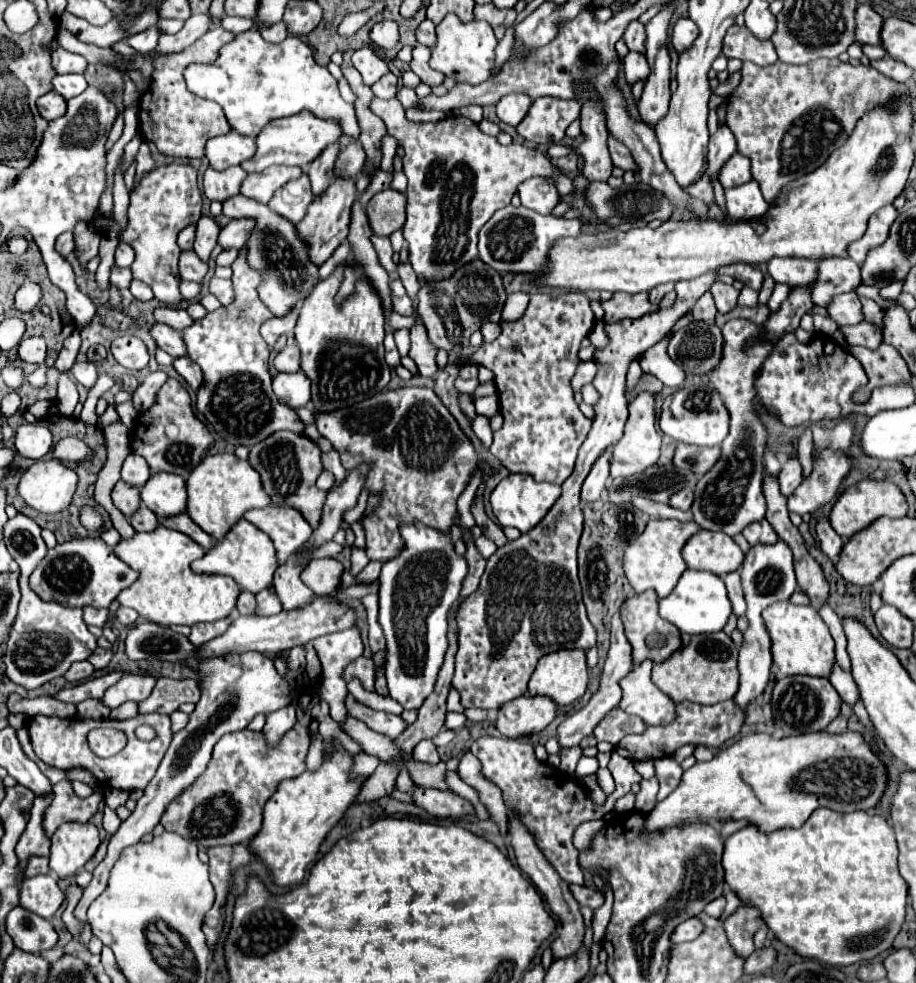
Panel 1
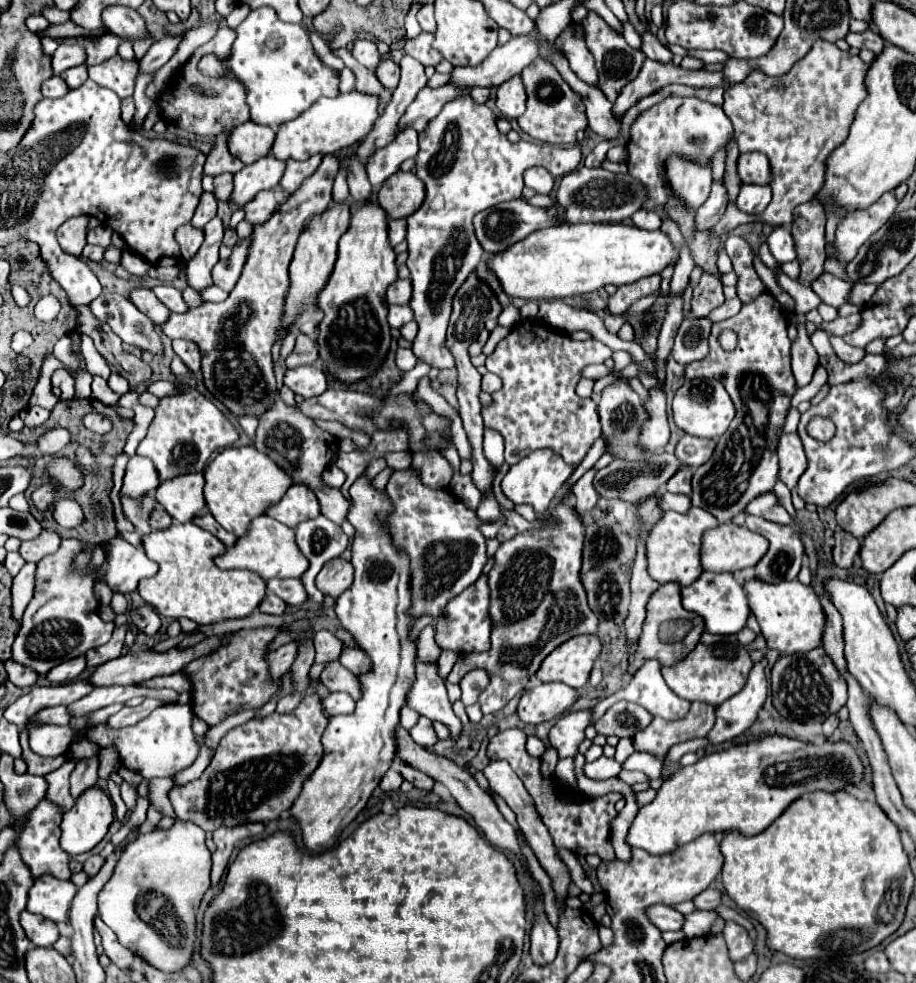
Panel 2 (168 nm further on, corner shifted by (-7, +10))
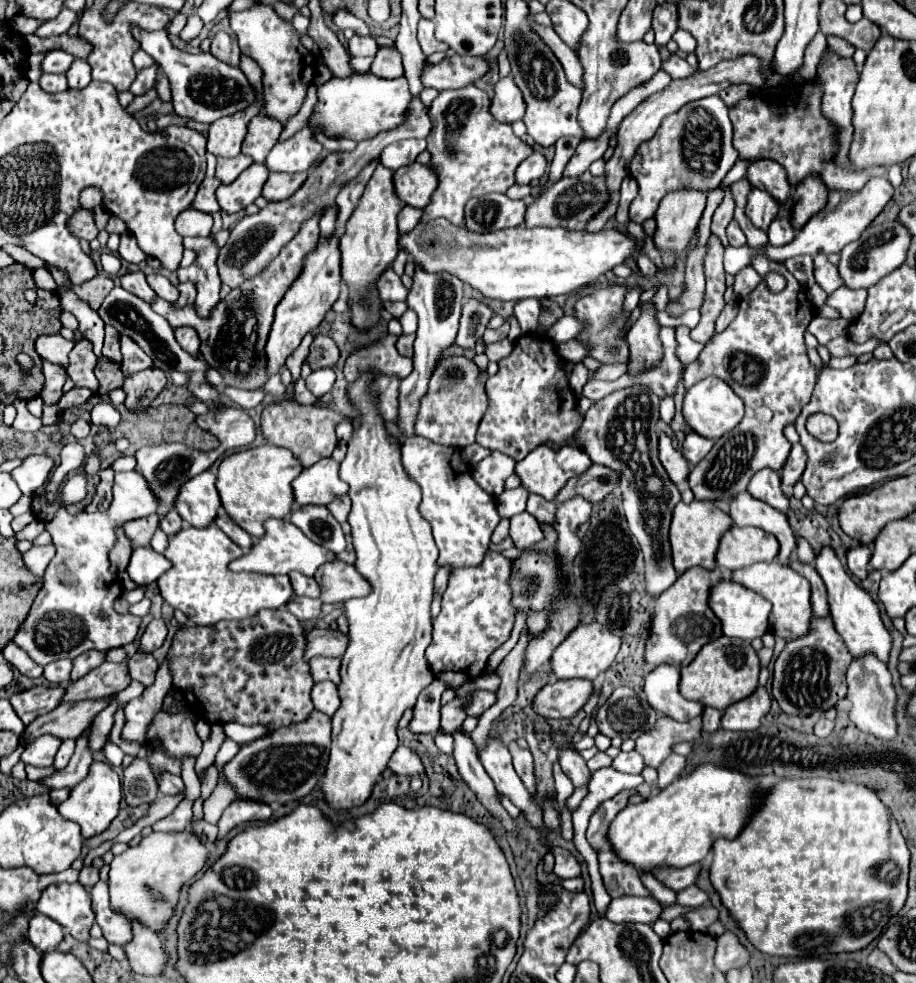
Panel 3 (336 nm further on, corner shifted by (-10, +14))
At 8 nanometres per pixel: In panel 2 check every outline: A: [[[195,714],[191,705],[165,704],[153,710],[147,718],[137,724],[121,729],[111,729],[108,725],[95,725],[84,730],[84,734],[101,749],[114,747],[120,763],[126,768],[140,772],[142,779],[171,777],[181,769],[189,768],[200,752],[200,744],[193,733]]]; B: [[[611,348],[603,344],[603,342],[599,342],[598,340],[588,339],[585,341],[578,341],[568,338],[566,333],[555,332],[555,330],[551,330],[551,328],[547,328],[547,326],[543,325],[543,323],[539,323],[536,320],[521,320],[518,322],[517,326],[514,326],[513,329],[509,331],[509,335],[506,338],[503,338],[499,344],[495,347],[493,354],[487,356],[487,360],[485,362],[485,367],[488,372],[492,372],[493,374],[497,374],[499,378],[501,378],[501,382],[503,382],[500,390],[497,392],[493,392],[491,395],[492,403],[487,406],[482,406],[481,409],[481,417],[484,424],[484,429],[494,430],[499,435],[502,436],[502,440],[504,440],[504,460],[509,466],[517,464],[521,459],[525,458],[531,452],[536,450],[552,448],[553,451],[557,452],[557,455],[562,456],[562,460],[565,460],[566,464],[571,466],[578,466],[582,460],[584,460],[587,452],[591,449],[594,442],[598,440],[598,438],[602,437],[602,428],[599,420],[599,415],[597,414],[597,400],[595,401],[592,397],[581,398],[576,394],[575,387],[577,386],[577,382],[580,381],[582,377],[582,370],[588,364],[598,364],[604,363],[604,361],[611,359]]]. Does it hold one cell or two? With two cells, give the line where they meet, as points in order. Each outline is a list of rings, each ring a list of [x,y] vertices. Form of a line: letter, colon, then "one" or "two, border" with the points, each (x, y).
A: one
B: one

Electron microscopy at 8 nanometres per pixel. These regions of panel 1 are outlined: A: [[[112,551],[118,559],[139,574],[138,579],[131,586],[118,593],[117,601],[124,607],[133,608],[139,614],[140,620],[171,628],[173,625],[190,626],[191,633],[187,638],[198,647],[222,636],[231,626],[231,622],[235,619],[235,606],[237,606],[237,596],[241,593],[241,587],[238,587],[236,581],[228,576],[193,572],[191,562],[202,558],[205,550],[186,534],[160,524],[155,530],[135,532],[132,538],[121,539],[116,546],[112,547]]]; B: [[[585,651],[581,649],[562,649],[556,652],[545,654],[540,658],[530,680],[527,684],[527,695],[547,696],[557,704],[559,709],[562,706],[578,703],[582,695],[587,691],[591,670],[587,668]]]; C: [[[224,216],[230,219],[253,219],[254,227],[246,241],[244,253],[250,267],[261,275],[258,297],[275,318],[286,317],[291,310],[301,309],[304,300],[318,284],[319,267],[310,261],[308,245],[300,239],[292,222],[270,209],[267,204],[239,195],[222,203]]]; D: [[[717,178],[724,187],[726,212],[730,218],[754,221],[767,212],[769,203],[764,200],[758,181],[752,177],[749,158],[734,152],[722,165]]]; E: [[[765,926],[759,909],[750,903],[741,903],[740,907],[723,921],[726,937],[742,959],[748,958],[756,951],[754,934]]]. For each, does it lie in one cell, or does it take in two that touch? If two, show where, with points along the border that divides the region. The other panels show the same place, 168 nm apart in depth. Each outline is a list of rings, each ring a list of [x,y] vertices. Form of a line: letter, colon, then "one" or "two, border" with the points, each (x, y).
A: two, border (233, 614), (213, 621), (202, 621), (191, 627)
B: one
C: one
D: two, border (752, 179), (738, 185), (724, 189)
E: one

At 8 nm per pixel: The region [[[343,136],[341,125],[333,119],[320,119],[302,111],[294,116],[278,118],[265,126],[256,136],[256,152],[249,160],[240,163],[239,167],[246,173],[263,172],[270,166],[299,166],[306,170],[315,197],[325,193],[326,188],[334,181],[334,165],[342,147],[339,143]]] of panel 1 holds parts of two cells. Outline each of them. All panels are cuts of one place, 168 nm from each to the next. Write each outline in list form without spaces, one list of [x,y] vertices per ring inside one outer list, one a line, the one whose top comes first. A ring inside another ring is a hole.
[[[302,111],[294,116],[278,118],[265,126],[265,129],[256,136],[256,152],[249,160],[240,163],[239,167],[246,173],[263,172],[270,166],[299,166],[307,169],[308,165],[317,158],[329,145],[339,143],[343,136],[341,125],[333,119],[320,119],[310,114],[310,111]]]
[[[340,143],[329,145],[308,165],[306,173],[315,197],[325,193],[326,188],[334,181],[334,165],[341,149]]]

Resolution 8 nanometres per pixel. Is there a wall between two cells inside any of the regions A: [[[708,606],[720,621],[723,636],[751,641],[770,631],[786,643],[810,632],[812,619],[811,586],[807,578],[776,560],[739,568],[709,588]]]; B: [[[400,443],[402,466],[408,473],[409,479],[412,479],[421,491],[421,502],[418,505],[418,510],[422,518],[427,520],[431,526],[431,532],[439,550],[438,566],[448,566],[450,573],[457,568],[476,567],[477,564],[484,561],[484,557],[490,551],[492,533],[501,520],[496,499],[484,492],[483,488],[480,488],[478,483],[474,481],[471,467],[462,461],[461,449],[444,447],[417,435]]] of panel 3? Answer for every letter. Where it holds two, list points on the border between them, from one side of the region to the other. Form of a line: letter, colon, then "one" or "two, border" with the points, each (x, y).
A: two, border (729, 575), (732, 579), (761, 595), (770, 604), (767, 619), (768, 630)
B: one

